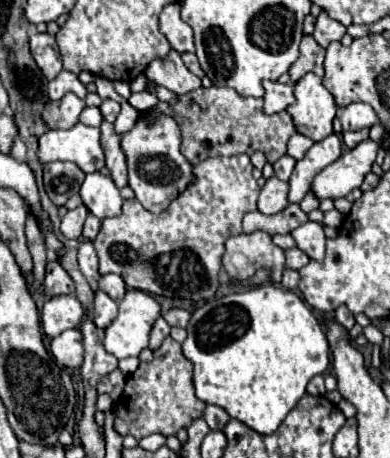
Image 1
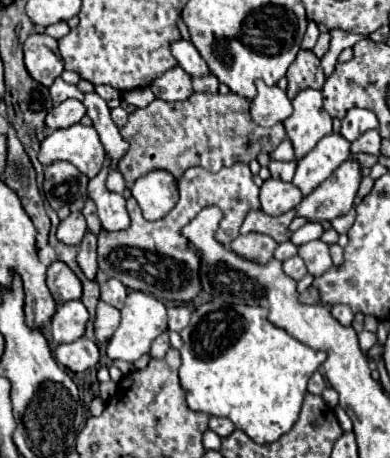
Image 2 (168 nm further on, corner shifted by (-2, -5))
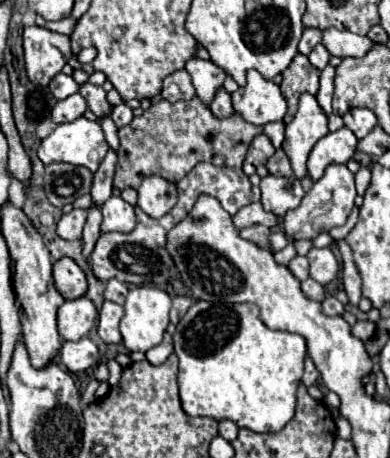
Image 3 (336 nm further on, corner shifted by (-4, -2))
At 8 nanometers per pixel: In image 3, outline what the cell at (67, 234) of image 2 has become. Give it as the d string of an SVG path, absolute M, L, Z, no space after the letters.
M72 210L58 222L58 236L64 240L82 240L82 228L86 222L86 210Z

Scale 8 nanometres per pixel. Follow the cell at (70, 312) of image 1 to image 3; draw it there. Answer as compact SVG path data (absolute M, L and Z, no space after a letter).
M86 296L66 300L58 308L58 332L64 340L80 340L94 328L96 316L96 306Z

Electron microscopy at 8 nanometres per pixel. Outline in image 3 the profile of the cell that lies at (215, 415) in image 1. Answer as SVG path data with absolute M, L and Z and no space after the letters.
M222 420L218 430L220 430L220 436L226 438L228 442L234 442L236 436L238 436L238 426L236 426L232 420Z

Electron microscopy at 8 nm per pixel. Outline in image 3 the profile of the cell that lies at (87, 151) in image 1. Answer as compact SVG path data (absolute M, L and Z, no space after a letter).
M78 118L68 124L58 124L38 148L39 159L48 165L53 162L68 162L74 166L86 166L96 172L108 152L108 142L98 122Z

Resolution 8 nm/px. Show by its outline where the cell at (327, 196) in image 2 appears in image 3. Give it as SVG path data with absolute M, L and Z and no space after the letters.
M332 164L328 170L324 170L324 176L314 182L314 186L306 192L302 198L302 204L294 210L290 210L284 220L282 228L290 242L296 240L314 240L320 232L330 232L334 226L342 226L354 208L356 188L354 188L354 174L344 164Z

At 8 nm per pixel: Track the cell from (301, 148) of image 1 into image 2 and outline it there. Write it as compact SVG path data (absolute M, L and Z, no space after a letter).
M284 139L284 141L274 149L272 159L276 159L276 161L294 161L296 157L294 157L294 147L292 147L292 143L290 143L288 139Z

